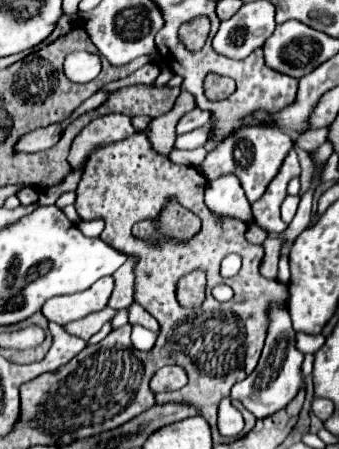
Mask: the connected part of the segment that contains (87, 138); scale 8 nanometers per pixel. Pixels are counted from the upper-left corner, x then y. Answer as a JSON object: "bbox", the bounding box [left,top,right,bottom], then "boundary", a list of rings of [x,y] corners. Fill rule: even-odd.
{"bbox":[69,114,135,168],"boundary":[[[105,114],[95,120],[91,120],[73,140],[71,152],[69,152],[69,164],[73,168],[79,168],[81,162],[93,152],[95,146],[103,148],[111,142],[123,140],[125,136],[131,136],[135,128],[131,126],[131,120],[127,114]]]}

